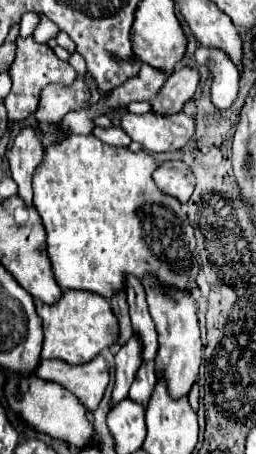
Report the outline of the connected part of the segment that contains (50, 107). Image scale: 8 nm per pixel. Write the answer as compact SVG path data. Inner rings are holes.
M73 52L69 58L69 64L75 68L75 82L69 86L63 84L49 84L41 90L41 100L39 100L39 108L35 112L39 122L61 122L63 116L67 112L73 110L81 110L87 100L91 98L91 92L85 84L85 60L79 52Z

